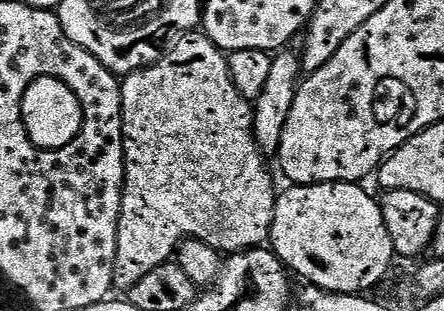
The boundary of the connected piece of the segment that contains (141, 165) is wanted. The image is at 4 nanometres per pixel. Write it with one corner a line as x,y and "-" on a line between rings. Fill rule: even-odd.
202,31
186,32
179,37
155,64
141,68
138,72
128,72
122,77
123,89
123,163
127,166
127,174
123,182
123,201
121,202
121,218
117,230
117,258
113,266
113,285
116,289
129,290
149,274
157,266
168,263
174,257
178,247
184,240
200,240
213,246
220,254
246,252
248,248
258,248
268,243
271,234
271,223
275,213
277,187
271,172
267,169
268,157
260,150
253,134
252,101
239,93
233,86
233,78
229,74
227,56

